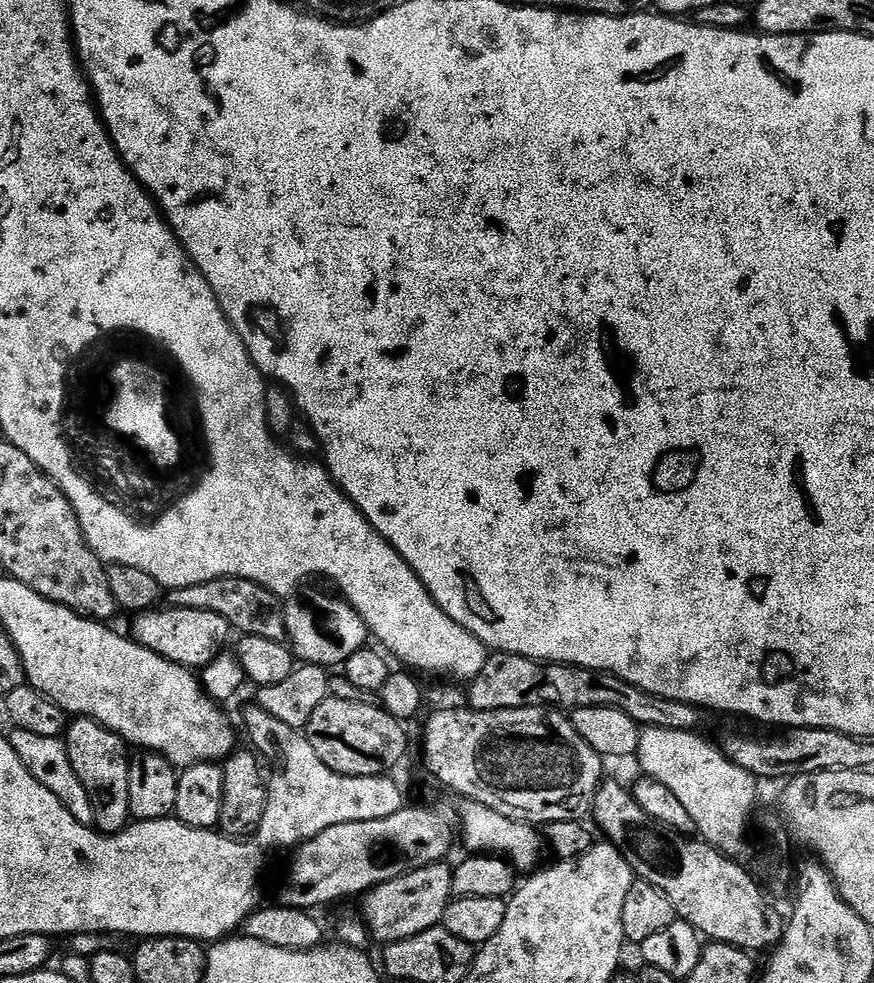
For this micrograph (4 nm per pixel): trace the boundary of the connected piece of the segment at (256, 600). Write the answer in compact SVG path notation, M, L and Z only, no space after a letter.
M227 576L210 582L202 582L198 586L186 586L167 593L167 603L174 608L193 608L194 610L210 610L214 614L222 614L237 633L258 638L280 640L282 636L282 600L261 584L255 584L242 578Z

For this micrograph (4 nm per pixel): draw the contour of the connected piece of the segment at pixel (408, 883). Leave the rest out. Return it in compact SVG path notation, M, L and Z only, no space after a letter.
M448 862L431 864L385 884L379 884L363 897L364 913L362 919L368 925L371 935L383 942L405 940L422 930L437 927L443 921L444 911L454 899L452 890L453 865Z

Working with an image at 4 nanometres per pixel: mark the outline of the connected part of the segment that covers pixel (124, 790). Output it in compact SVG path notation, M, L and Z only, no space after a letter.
M76 718L67 725L66 747L74 774L78 774L84 793L92 803L95 827L105 834L115 834L127 828L130 823L130 774L123 738L102 727L97 720Z

